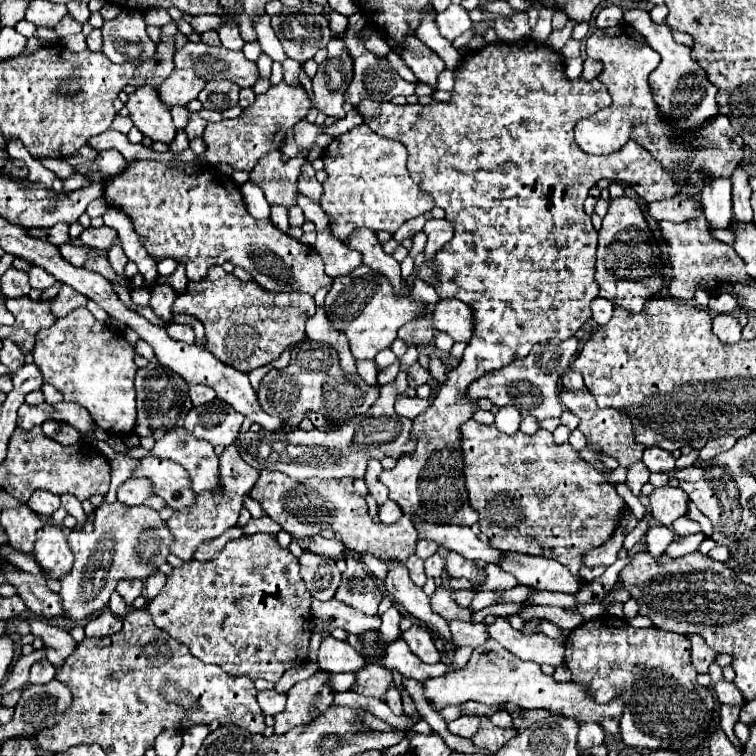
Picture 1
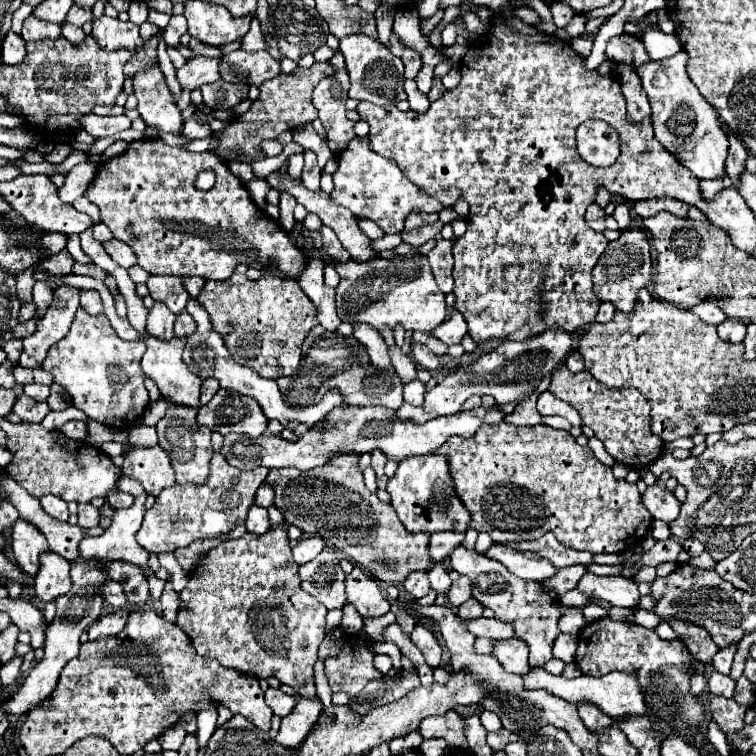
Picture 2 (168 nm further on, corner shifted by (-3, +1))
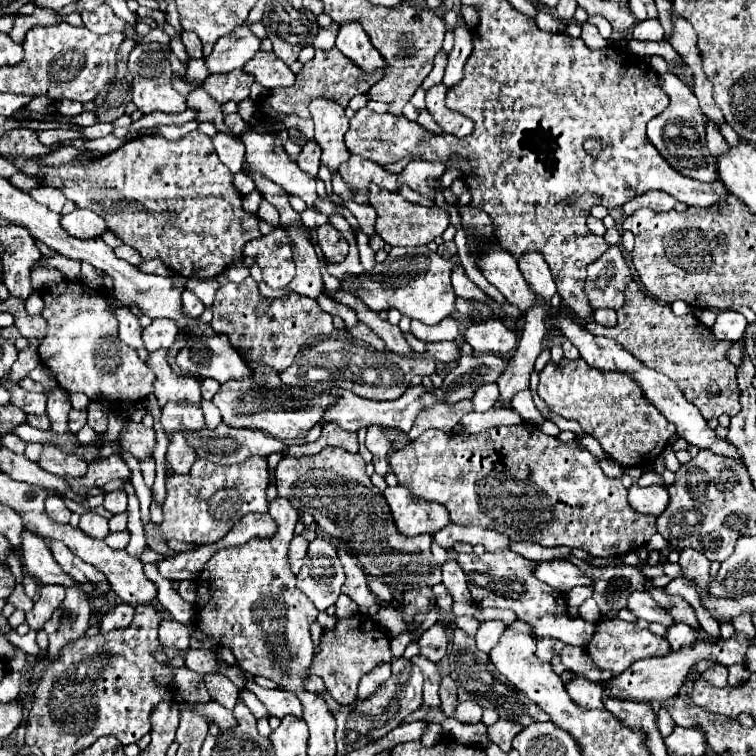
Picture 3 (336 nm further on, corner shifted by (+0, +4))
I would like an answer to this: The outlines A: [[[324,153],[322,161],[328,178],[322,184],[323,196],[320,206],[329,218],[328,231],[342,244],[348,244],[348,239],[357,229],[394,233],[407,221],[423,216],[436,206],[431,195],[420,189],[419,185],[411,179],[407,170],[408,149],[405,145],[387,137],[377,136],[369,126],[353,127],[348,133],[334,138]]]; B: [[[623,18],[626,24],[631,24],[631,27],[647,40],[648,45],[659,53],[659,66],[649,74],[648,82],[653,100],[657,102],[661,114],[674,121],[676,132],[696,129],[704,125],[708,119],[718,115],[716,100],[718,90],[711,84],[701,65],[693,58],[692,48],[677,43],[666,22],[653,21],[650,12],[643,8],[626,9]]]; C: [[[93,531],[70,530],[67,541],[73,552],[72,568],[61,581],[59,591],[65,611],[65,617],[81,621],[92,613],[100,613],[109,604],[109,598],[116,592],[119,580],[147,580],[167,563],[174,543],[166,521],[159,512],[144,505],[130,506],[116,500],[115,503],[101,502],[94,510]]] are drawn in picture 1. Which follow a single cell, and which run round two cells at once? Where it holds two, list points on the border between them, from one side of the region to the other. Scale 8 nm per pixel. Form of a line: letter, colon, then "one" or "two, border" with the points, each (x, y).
A: one
B: one
C: one

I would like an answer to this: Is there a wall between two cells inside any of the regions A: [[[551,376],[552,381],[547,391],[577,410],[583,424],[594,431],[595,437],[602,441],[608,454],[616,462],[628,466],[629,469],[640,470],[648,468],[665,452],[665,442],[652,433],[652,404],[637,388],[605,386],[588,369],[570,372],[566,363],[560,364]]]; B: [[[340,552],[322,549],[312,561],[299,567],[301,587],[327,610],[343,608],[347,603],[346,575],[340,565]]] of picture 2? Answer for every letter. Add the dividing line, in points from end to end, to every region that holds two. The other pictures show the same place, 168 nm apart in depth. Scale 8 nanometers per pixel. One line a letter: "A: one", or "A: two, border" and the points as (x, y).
A: one
B: one

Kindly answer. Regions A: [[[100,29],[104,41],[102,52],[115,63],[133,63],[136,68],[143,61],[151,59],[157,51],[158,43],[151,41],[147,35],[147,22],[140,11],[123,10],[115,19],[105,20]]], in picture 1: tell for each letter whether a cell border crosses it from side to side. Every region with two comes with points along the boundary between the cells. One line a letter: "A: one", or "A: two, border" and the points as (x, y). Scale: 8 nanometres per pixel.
A: one

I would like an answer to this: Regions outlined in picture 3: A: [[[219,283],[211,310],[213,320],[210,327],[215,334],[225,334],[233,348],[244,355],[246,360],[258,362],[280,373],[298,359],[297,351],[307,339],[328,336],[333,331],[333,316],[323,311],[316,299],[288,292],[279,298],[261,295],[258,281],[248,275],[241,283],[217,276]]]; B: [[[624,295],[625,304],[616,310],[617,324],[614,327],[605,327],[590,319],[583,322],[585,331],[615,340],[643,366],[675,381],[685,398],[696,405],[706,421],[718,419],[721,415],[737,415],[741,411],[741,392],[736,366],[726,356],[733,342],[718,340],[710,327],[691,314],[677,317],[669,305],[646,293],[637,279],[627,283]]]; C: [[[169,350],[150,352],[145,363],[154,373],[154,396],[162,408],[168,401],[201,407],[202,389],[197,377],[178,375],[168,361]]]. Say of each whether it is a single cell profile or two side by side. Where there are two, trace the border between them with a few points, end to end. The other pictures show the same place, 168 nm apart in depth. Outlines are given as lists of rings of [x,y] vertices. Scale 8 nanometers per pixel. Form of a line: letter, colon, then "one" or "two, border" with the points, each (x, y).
A: one
B: one
C: one

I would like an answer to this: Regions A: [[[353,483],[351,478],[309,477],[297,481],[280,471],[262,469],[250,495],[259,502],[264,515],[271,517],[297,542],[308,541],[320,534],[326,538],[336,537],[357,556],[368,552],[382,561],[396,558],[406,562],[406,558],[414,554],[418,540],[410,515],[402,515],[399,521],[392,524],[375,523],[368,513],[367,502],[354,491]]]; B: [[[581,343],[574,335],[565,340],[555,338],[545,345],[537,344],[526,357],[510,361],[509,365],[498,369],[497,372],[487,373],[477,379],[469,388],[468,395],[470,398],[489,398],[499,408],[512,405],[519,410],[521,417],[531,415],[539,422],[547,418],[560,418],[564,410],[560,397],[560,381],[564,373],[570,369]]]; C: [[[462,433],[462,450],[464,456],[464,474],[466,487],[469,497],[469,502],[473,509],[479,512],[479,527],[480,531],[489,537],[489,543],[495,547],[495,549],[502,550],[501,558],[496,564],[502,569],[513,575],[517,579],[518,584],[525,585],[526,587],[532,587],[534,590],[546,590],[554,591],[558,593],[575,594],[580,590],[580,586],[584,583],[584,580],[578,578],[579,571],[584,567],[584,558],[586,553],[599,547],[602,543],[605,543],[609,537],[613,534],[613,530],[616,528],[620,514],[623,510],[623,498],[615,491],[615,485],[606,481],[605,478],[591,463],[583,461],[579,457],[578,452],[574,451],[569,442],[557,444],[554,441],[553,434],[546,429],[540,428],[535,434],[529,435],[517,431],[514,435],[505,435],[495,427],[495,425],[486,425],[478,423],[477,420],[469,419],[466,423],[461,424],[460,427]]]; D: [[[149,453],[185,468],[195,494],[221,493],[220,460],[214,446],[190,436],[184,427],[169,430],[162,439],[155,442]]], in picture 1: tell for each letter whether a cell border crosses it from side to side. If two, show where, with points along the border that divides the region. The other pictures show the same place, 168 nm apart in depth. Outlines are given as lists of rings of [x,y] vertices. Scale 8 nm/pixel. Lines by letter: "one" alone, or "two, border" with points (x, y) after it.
A: one
B: one
C: two, border (502, 550), (553, 558), (577, 576)
D: one

